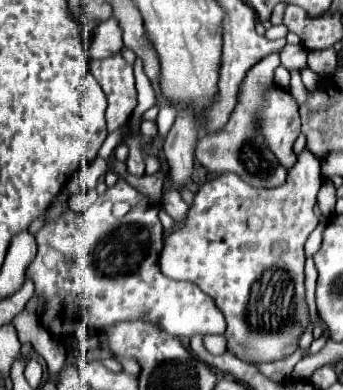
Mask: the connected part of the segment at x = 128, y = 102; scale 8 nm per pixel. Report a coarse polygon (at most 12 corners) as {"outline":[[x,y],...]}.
{"outline":[[123,57],[93,59],[107,95],[107,133],[137,105],[133,67]]}

